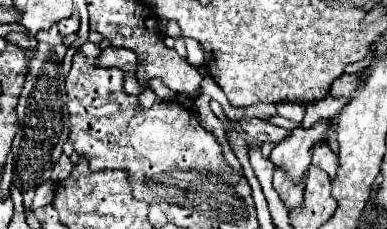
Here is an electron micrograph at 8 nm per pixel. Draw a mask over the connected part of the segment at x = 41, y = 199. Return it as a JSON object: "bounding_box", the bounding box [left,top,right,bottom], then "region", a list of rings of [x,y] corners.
{"bounding_box":[30,182,54,210],"region":[[[46,182],[46,184],[42,184],[42,186],[36,190],[36,196],[34,196],[34,200],[32,200],[30,210],[36,210],[36,208],[40,208],[40,206],[50,204],[52,198],[54,198],[54,182]]]}

